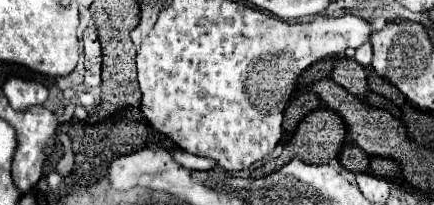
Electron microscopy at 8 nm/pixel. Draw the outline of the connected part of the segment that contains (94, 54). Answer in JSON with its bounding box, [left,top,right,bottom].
[83,27,101,87]

